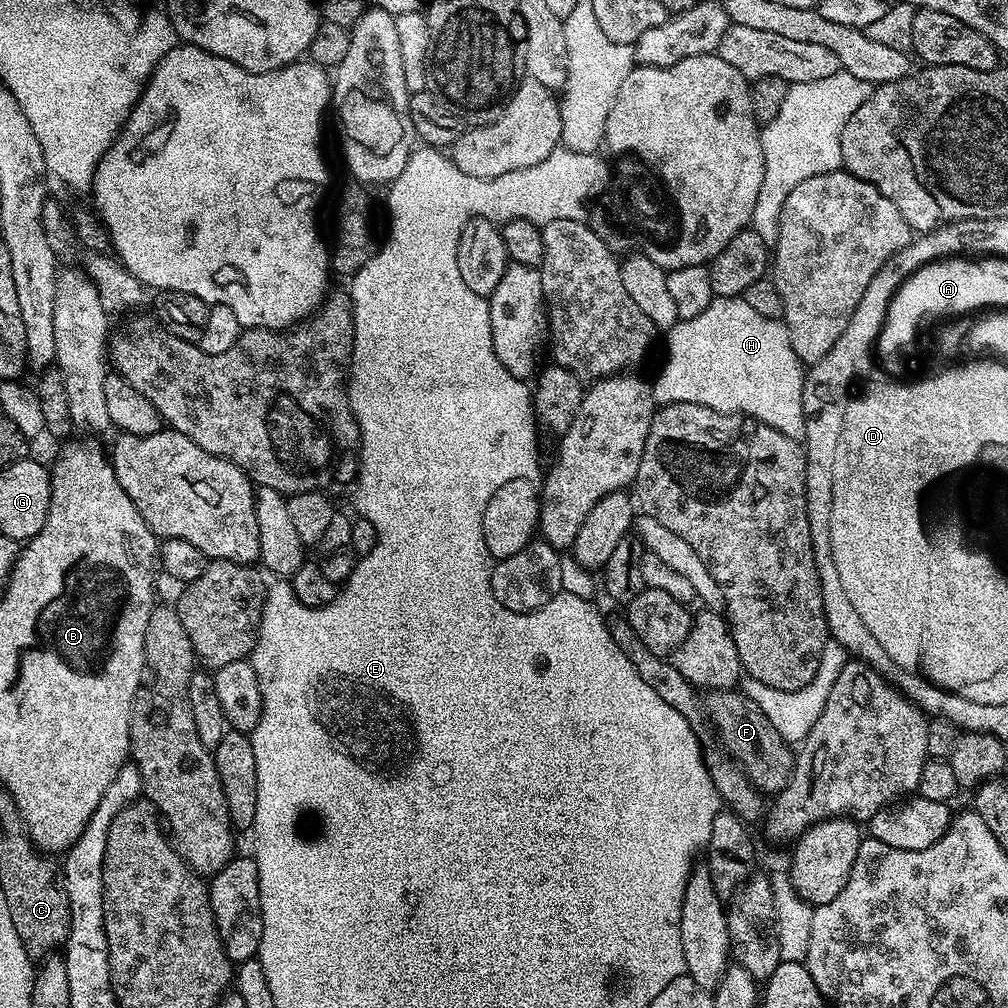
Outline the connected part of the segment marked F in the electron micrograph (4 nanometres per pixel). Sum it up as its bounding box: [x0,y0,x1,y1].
[702,689,794,794]

